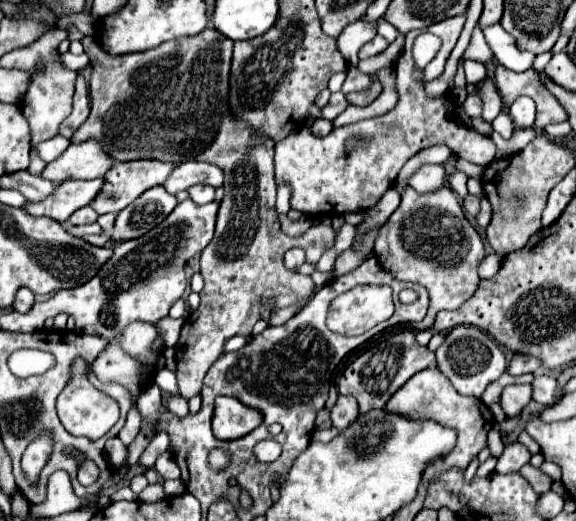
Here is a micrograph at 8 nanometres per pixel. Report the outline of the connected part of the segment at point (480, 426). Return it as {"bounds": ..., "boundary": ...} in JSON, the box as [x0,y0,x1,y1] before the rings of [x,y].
{"bounds":[386,367,494,489],"boundary":[[[438,367],[420,371],[418,375],[414,375],[408,383],[404,383],[404,387],[400,387],[400,391],[396,391],[396,395],[392,395],[392,399],[386,403],[386,407],[392,413],[408,415],[410,419],[434,419],[434,421],[458,431],[458,441],[456,441],[454,451],[450,455],[446,455],[446,459],[438,459],[426,469],[422,483],[420,483],[420,485],[424,485],[424,489],[428,489],[436,479],[440,479],[442,471],[446,471],[446,469],[460,467],[464,471],[470,465],[470,461],[484,447],[488,447],[488,431],[494,425],[494,417],[492,417],[490,409],[476,397],[456,395],[456,389],[452,387],[452,383],[448,383],[448,377]]]}

